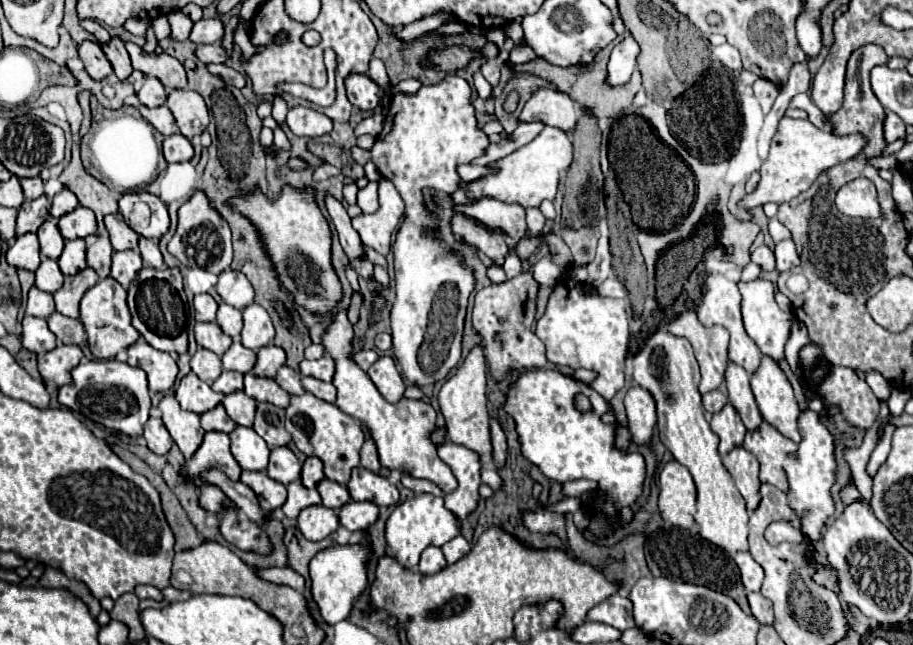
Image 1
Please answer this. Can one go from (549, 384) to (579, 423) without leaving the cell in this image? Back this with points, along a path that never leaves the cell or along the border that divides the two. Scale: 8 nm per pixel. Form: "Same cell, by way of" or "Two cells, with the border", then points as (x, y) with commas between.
Same cell, by way of (566, 398), (578, 424)

